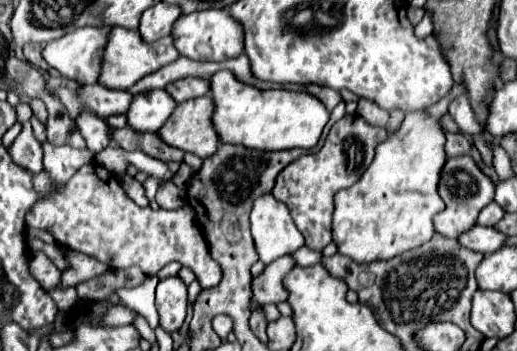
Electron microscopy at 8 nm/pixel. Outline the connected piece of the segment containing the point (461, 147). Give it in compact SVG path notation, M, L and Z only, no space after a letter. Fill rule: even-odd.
M446 132L446 154L450 158L454 156L466 156L470 154L470 140L464 134L450 134Z

